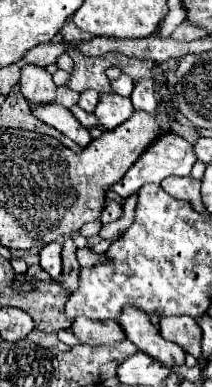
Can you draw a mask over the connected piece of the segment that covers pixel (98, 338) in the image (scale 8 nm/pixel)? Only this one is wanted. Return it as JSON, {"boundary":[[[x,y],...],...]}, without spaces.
{"boundary":[[[78,317],[78,319],[74,319],[72,333],[82,343],[88,343],[88,345],[112,345],[116,341],[126,339],[124,329],[112,319],[108,319],[108,321],[94,321],[94,319]]]}

